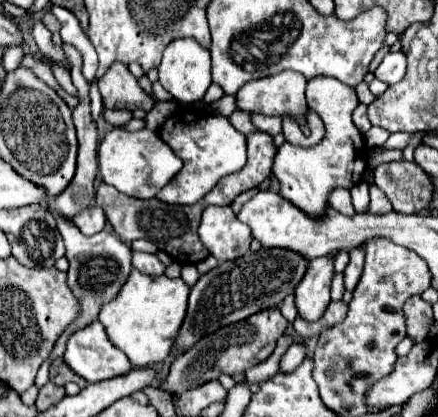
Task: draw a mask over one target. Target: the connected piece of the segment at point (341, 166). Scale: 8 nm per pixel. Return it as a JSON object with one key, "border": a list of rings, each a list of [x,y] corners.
{"border":[[[314,77],[308,81],[306,99],[312,111],[316,111],[324,127],[324,139],[314,147],[296,147],[284,143],[274,157],[274,175],[280,181],[280,195],[284,195],[290,203],[302,209],[312,219],[322,219],[328,207],[328,195],[336,187],[352,189],[362,181],[366,169],[368,149],[362,133],[352,123],[352,111],[358,105],[358,97],[354,87],[348,87],[334,77]]]}

